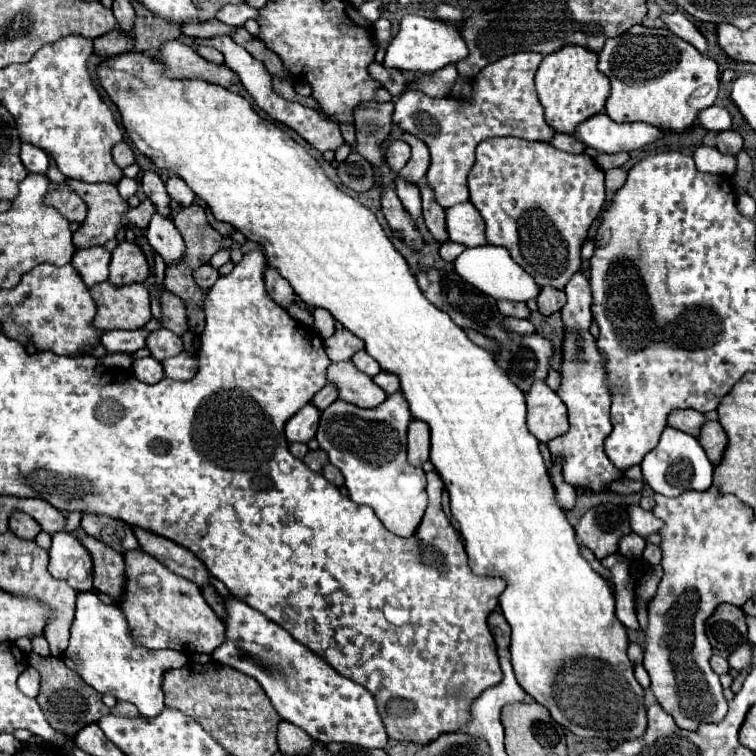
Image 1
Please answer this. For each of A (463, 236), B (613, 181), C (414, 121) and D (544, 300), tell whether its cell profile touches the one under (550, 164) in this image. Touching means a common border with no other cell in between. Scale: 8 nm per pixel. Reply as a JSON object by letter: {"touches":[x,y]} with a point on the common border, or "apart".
{"A":{"touches":[483,220]},"B":{"touches":[604,190]},"C":{"touches":[495,137]},"D":{"touches":[553,286]}}

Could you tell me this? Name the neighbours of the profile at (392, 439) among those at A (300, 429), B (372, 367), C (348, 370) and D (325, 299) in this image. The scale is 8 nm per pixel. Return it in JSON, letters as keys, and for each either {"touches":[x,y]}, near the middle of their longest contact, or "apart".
{"A":{"touches":[318,424]},"B":"apart","C":{"touches":[361,406]},"D":{"touches":[407,403]}}

